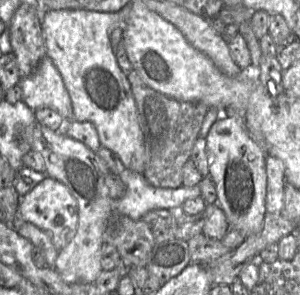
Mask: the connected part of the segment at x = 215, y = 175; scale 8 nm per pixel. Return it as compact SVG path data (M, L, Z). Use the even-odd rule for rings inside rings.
M223 113L211 126L205 140L209 177L215 184L217 204L225 213L229 229L239 230L246 236L259 232L266 214L265 146L257 144L238 119Z

